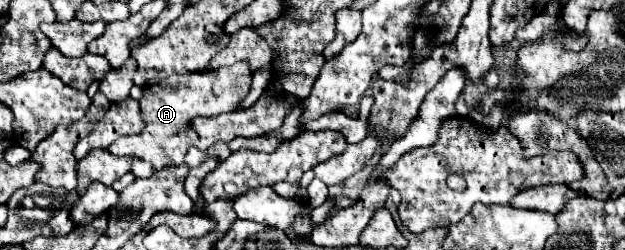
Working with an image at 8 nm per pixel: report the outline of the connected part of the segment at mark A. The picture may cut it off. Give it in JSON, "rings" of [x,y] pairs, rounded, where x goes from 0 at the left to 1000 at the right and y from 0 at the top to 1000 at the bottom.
{"rings":[[[382,244],[370,268],[354,268],[344,284],[322,284],[322,292],[299,292],[299,300],[274,300],[261,332],[248,348],[232,348],[226,388],[226,460],[232,484],[232,516],[213,548],[194,548],[178,572],[174,604],[187,620],[213,620],[213,692],[216,708],[242,708],[248,684],[258,684],[270,660],[299,660],[302,700],[296,708],[296,764],[309,796],[328,828],[328,796],[318,772],[318,748],[334,684],[341,684],[370,596],[360,564],[344,572],[341,588],[322,604],[312,572],[318,572],[318,540],[306,516],[306,484],[318,460],[354,460],[376,444],[386,404],[395,388],[402,356],[405,292],[395,244]]]}

